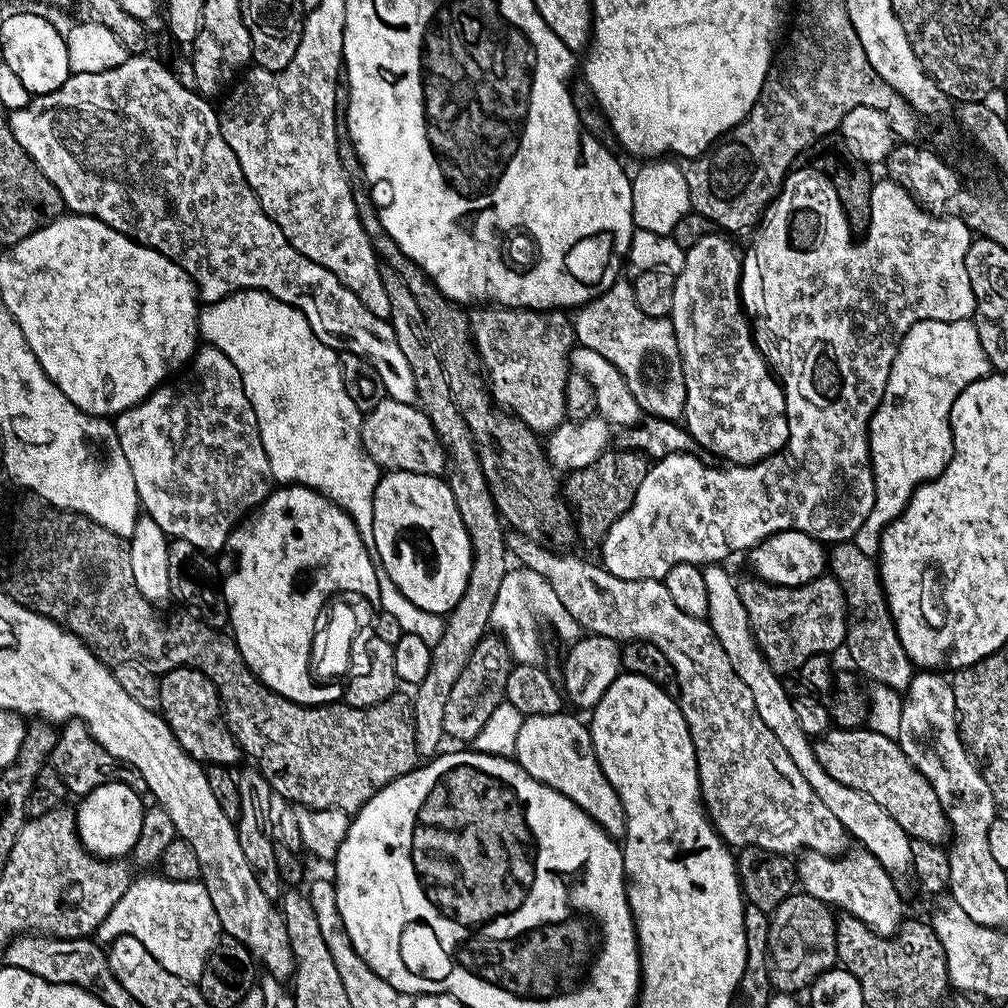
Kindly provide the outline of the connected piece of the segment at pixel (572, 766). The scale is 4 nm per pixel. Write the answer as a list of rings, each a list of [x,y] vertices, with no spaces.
[[[561,710],[554,714],[523,717],[514,759],[522,766],[522,770],[526,770],[526,774],[530,774],[530,778],[570,798],[574,806],[581,808],[609,836],[623,837],[624,807],[614,786],[610,786],[606,774],[602,774],[602,766],[598,766],[589,725],[566,713]]]

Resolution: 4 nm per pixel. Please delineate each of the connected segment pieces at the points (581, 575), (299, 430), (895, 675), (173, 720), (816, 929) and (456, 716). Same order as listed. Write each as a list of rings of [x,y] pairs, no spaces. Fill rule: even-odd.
[[[515,530],[509,531],[506,539],[508,541],[509,553],[515,559],[517,556],[520,559],[519,563],[523,567],[529,570],[536,570],[539,576],[546,578],[546,582],[550,582],[554,593],[558,594],[559,601],[562,602],[562,605],[565,606],[574,620],[580,624],[581,629],[585,633],[594,636],[610,636],[620,642],[630,640],[654,642],[654,646],[658,646],[658,650],[662,650],[662,654],[666,654],[666,658],[670,658],[670,666],[674,666],[674,670],[676,671],[678,703],[682,714],[686,718],[686,726],[690,730],[690,738],[694,742],[696,769],[698,770],[698,782],[700,783],[700,799],[704,805],[705,812],[708,813],[708,819],[716,827],[716,833],[724,839],[725,844],[729,848],[733,850],[761,848],[767,852],[779,852],[781,854],[793,854],[792,852],[797,851],[796,853],[799,853],[801,850],[807,850],[809,852],[817,852],[823,856],[836,858],[849,847],[850,840],[845,833],[842,822],[838,822],[838,818],[834,818],[834,814],[830,814],[830,809],[818,799],[818,794],[814,794],[814,790],[810,790],[810,782],[806,782],[806,778],[802,778],[802,770],[798,770],[798,766],[794,766],[794,758],[790,758],[790,754],[786,754],[782,742],[778,742],[778,738],[774,738],[774,734],[770,734],[770,730],[764,725],[762,718],[758,718],[758,706],[754,706],[754,694],[750,694],[750,690],[746,687],[746,682],[742,682],[742,678],[738,678],[738,674],[734,674],[734,666],[730,666],[730,658],[726,658],[726,650],[722,650],[722,646],[718,642],[714,630],[708,625],[707,619],[691,616],[682,610],[678,610],[678,605],[675,604],[674,598],[670,598],[670,590],[666,590],[663,580],[627,580],[626,578],[614,578],[599,563],[591,564],[590,561],[583,560],[580,556],[568,556],[572,554],[553,550],[538,542],[534,542],[530,537],[524,536],[521,532]]]
[[[251,288],[250,290],[235,292],[218,302],[201,307],[200,331],[198,336],[205,345],[222,350],[222,354],[226,354],[226,358],[230,358],[230,362],[234,362],[234,366],[242,378],[242,386],[246,390],[246,398],[250,398],[250,406],[256,415],[258,430],[262,438],[262,446],[266,450],[266,458],[270,462],[273,481],[279,482],[284,486],[301,484],[303,488],[312,488],[316,492],[321,492],[326,498],[333,500],[352,519],[354,526],[360,532],[360,537],[365,542],[371,541],[372,527],[374,526],[374,490],[380,481],[382,469],[368,457],[366,450],[362,446],[362,438],[360,437],[362,413],[360,409],[354,406],[354,402],[350,402],[350,394],[346,394],[346,386],[342,382],[340,357],[336,349],[326,346],[320,341],[320,335],[312,329],[310,322],[306,322],[306,318],[297,308],[290,306],[286,302],[282,302],[278,298],[274,298],[270,294],[266,294],[261,288]]]
[[[843,540],[831,549],[830,572],[842,586],[851,615],[860,619],[857,624],[855,621],[848,626],[846,649],[848,648],[849,654],[852,655],[851,667],[861,677],[869,676],[875,685],[884,684],[895,692],[903,693],[913,678],[914,665],[906,650],[902,650],[894,618],[888,609],[888,599],[884,596],[877,561],[862,554],[862,550],[858,550],[852,540]]]
[[[172,668],[160,676],[160,706],[158,709],[170,726],[174,738],[190,754],[205,766],[211,764],[236,764],[242,760],[240,743],[230,734],[224,711],[220,708],[220,695],[214,690],[214,682],[196,668]]]
[[[793,891],[768,917],[768,977],[773,989],[780,994],[800,994],[837,964],[833,909],[806,891]]]
[[[485,634],[474,646],[474,654],[470,654],[470,662],[466,662],[466,670],[462,670],[458,682],[454,682],[454,690],[450,690],[450,702],[446,702],[446,722],[444,723],[445,737],[456,740],[466,740],[472,742],[479,731],[489,721],[494,710],[498,710],[500,703],[504,702],[504,691],[506,690],[506,678],[508,671],[513,666],[513,658],[508,653],[508,648],[496,634]]]

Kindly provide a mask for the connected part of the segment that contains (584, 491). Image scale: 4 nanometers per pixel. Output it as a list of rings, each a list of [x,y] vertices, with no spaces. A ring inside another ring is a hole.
[[[609,450],[599,456],[590,466],[579,468],[577,472],[567,473],[562,484],[564,499],[576,522],[576,535],[579,543],[592,550],[599,549],[606,538],[610,526],[630,510],[634,502],[634,494],[638,494],[638,486],[642,486],[642,478],[646,478],[650,467],[649,457],[635,450]]]

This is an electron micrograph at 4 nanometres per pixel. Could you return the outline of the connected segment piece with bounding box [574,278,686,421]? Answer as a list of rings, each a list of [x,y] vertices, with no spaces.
[[[617,279],[610,290],[575,309],[574,331],[579,347],[598,350],[602,358],[618,366],[641,413],[648,415],[649,412],[650,417],[657,420],[679,421],[683,417],[686,378],[674,326],[671,319],[642,314],[638,302],[634,302],[634,290],[627,279]]]

